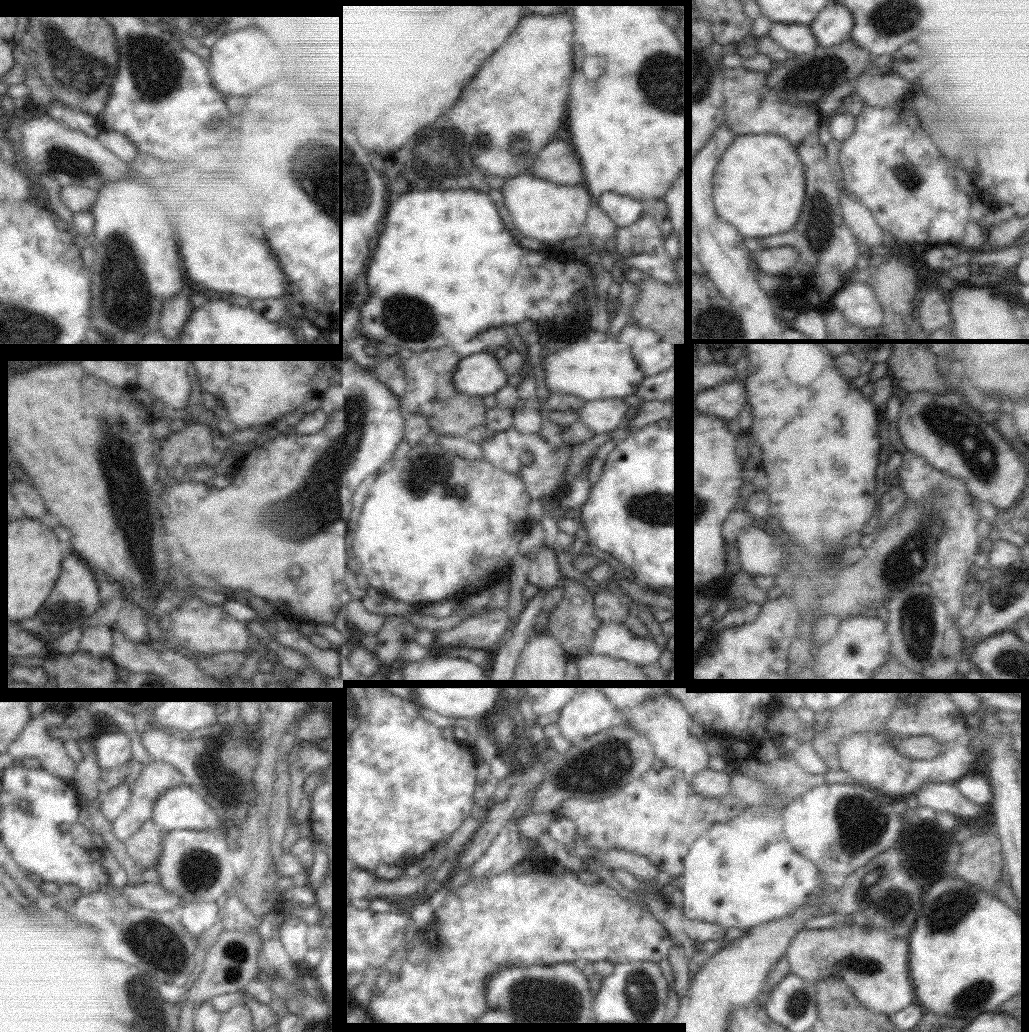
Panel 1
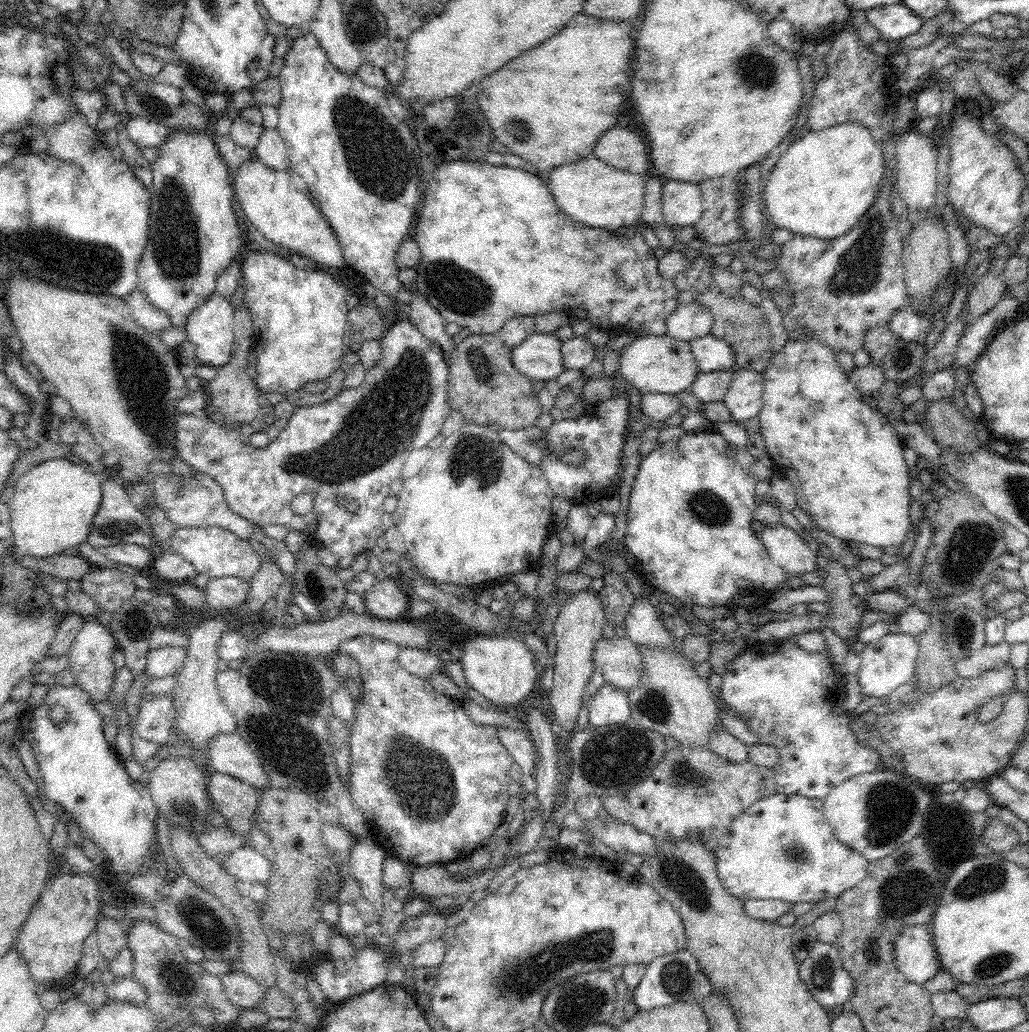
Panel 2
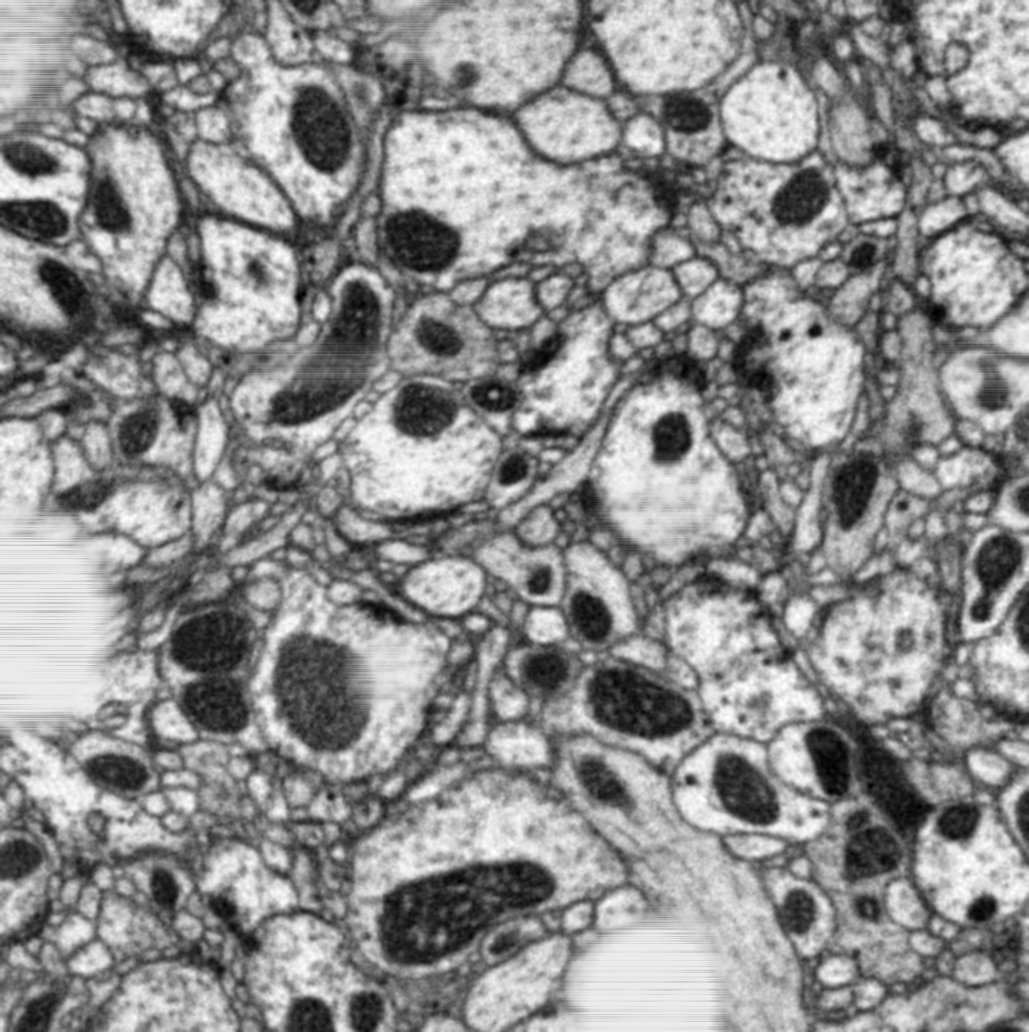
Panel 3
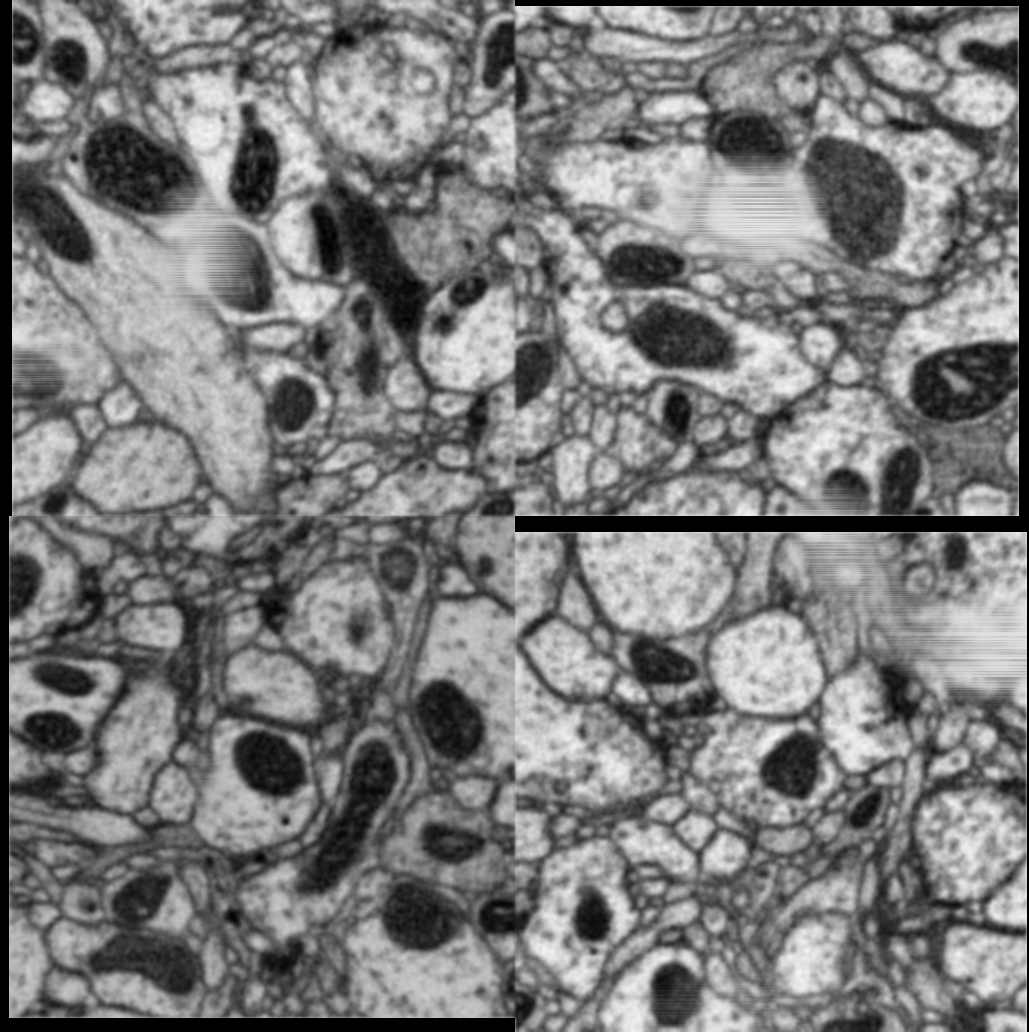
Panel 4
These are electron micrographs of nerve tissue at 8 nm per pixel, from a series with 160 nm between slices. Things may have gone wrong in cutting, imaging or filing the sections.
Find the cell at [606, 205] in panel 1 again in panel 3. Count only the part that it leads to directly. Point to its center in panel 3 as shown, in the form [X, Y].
[641, 132]

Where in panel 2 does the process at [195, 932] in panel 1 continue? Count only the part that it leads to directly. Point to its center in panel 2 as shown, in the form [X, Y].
[249, 866]

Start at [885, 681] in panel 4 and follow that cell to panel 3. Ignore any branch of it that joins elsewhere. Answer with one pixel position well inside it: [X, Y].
[875, 193]

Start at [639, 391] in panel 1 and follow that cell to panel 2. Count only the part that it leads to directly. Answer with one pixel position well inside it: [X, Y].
[708, 388]

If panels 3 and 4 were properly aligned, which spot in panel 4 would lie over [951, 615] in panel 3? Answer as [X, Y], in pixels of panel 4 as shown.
[465, 86]

